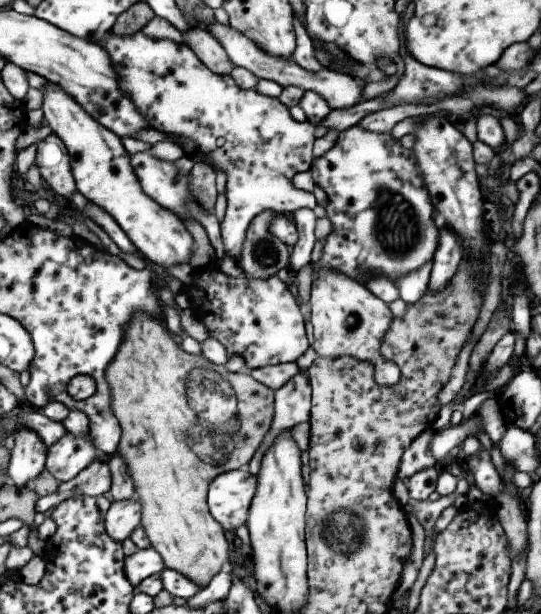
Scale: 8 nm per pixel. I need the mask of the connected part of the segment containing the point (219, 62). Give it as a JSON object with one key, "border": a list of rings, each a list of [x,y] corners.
{"border":[[[192,25],[183,31],[183,41],[214,73],[230,74],[234,68],[225,49],[208,30]]]}

